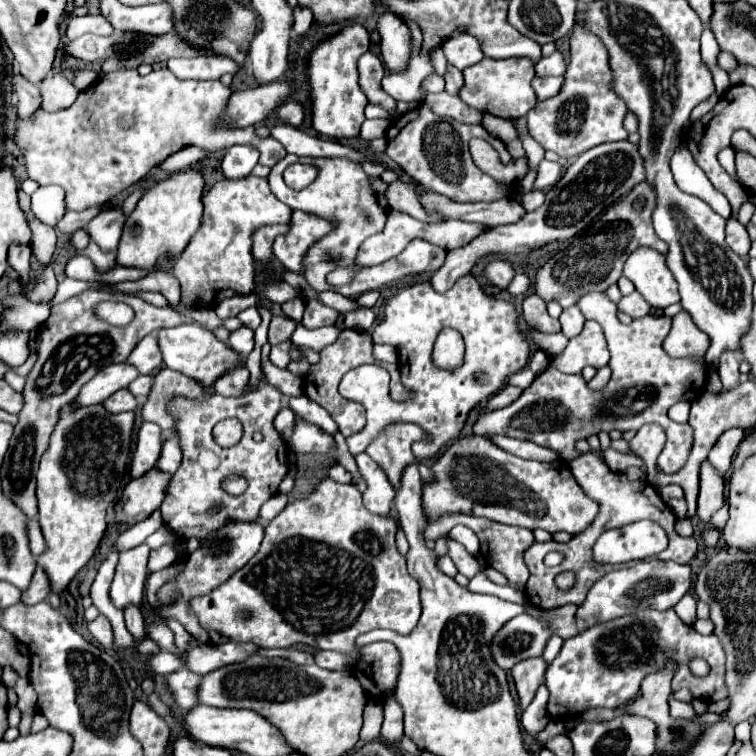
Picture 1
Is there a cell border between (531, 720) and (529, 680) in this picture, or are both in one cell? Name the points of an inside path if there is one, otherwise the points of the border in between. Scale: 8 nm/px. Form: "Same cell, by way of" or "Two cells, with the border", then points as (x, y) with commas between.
Two cells, with the border (520, 711), (525, 710), (531, 704), (531, 701), (533, 701), (533, 699), (535, 698), (537, 689), (544, 682), (546, 682)

